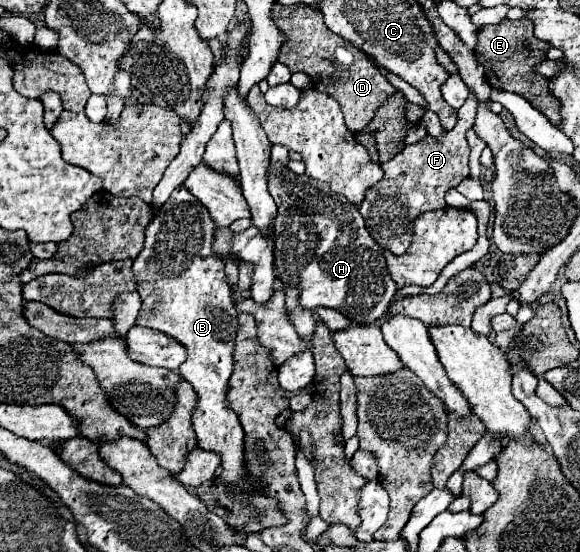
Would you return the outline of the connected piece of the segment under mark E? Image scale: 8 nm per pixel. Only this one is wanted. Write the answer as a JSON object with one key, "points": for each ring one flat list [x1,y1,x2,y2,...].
{"points":[[519,19,519,21,501,21,497,25,487,25,477,31,477,45,475,45,475,57,477,61,485,67,485,75,491,87,503,89,503,91,513,91,521,97,525,97,537,111,541,111,553,125,557,125,559,111,557,111,557,99,549,95,547,77,541,77,533,73,533,65,545,61,543,53,551,45,537,41,533,35,533,23,529,19]]}

